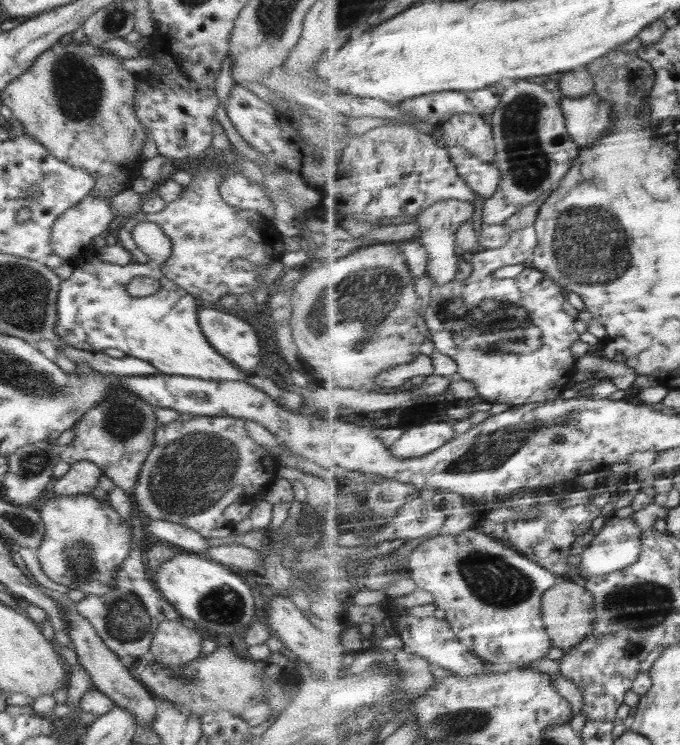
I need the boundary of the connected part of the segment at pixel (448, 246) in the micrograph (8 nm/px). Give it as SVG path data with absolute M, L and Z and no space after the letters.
M458 198L441 200L417 216L415 222L420 223L422 229L424 229L419 240L423 246L430 251L428 276L434 280L436 285L450 283L454 281L454 278L458 278L460 264L458 263L457 254L461 251L459 250L456 231L458 231L464 223L470 221L472 216L474 216L474 203Z

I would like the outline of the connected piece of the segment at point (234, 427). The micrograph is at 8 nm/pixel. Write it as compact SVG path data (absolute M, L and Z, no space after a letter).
M194 416L192 420L178 420L171 424L159 425L156 428L155 434L153 435L154 448L146 456L146 460L142 464L142 470L136 478L136 489L134 494L134 501L139 507L139 511L142 514L150 517L154 520L168 520L170 522L186 526L198 532L200 536L204 538L226 538L230 536L235 530L235 523L224 518L224 510L230 505L236 502L250 501L251 499L262 496L266 493L269 485L276 478L277 470L280 466L276 456L267 452L265 448L256 444L251 438L245 428L245 420L233 417L220 417L220 416Z

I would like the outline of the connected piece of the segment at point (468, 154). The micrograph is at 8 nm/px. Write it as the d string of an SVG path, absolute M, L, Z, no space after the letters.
M450 147L449 152L452 163L478 194L486 199L494 196L497 184L504 179L502 170L496 164L483 162L466 147Z

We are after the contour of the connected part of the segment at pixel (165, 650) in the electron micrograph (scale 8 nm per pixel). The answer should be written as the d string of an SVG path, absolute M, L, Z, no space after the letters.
M181 619L160 621L150 646L150 656L163 665L186 665L200 655L201 629L184 626Z

